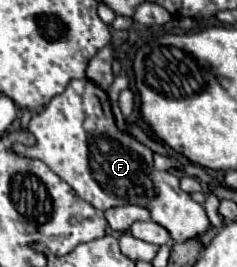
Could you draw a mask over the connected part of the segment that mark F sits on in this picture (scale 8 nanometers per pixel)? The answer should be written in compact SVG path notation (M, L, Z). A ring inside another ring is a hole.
M87 78L71 80L63 94L55 96L41 114L31 118L27 130L35 136L35 146L21 148L21 152L47 162L93 208L105 212L125 204L147 206L151 220L161 224L175 242L199 238L209 230L205 208L179 188L179 176L155 170L153 152L117 128L109 98L95 82ZM87 120L95 122L91 134L85 130Z

